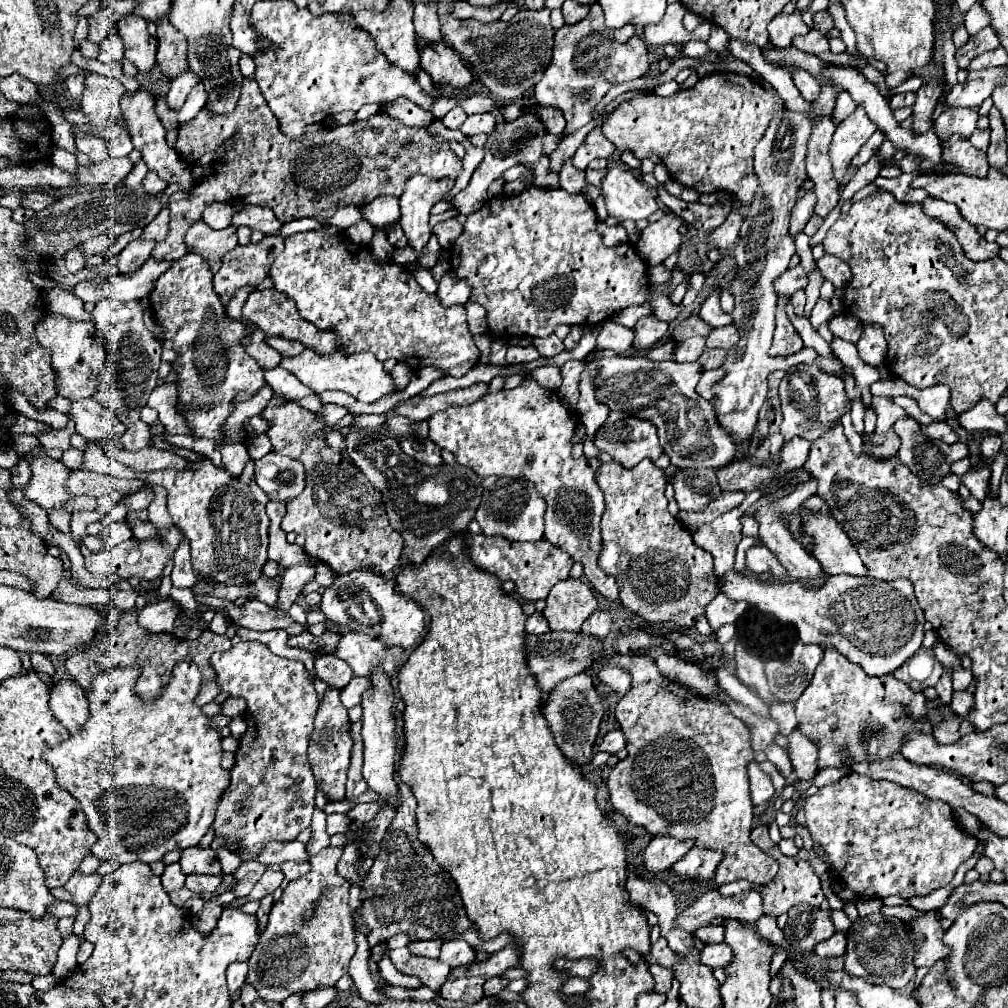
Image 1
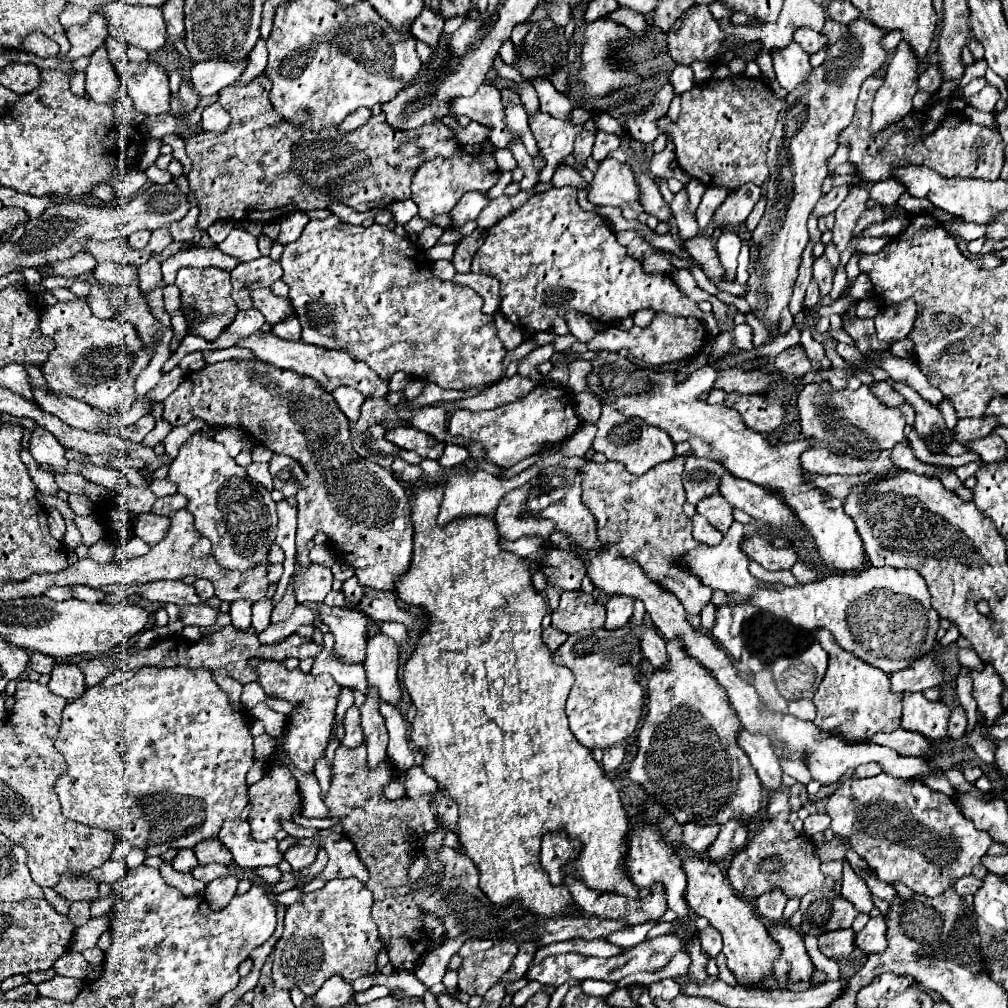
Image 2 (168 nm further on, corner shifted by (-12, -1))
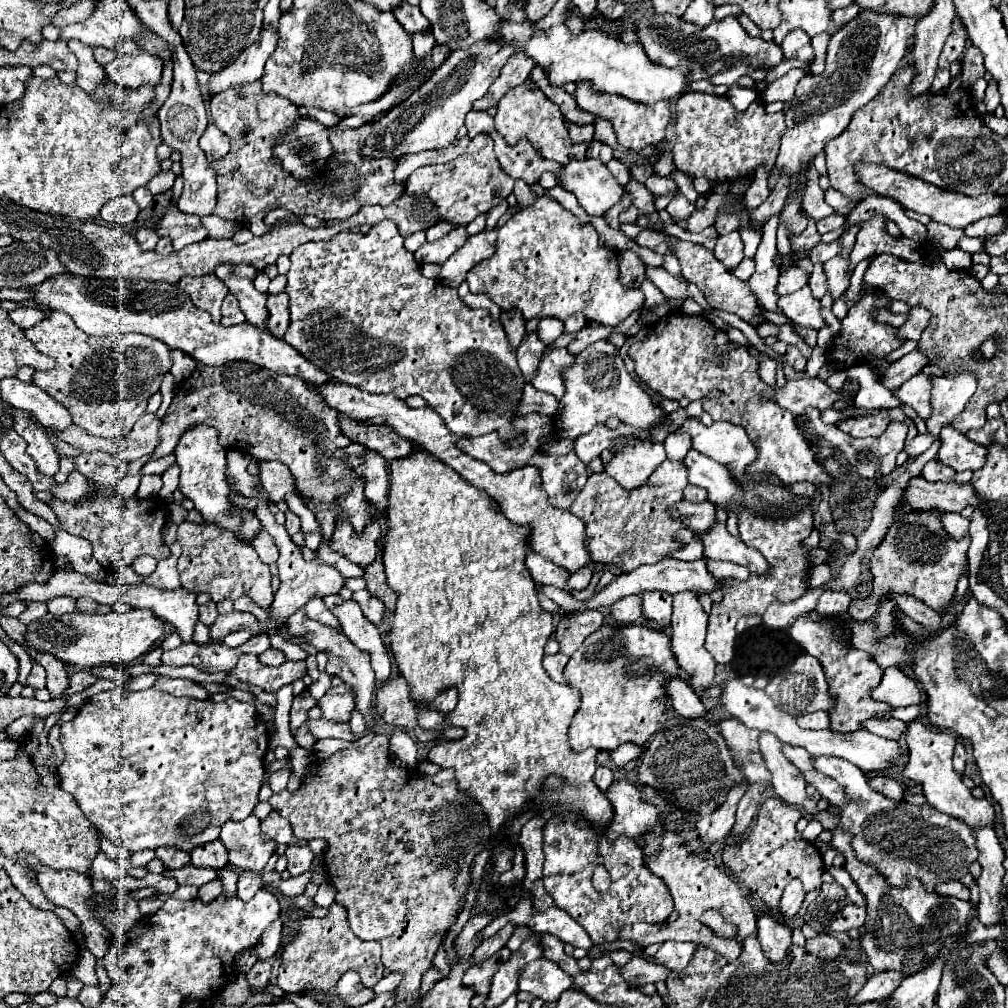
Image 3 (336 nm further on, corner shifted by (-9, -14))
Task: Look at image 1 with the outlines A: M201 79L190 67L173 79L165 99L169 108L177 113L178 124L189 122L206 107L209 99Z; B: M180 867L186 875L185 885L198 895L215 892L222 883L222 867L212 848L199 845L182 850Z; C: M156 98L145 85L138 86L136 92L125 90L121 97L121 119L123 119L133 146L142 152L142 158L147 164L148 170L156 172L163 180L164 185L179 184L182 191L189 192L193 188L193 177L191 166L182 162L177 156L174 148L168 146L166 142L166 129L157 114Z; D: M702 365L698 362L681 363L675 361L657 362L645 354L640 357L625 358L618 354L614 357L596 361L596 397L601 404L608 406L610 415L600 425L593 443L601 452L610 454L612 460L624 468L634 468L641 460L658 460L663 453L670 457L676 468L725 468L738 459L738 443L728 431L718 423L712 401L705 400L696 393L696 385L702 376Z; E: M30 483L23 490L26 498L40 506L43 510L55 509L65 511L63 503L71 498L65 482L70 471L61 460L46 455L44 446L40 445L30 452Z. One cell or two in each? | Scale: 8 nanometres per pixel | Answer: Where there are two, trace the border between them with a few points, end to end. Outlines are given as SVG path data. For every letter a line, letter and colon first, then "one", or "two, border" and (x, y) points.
A: two, border (200, 84), (188, 94), (182, 106), (176, 112)
B: two, border (187, 874), (206, 873), (221, 875)
C: one
D: two, border (611, 411), (625, 411), (630, 415), (647, 419), (656, 429), (658, 443), (663, 452)
E: one

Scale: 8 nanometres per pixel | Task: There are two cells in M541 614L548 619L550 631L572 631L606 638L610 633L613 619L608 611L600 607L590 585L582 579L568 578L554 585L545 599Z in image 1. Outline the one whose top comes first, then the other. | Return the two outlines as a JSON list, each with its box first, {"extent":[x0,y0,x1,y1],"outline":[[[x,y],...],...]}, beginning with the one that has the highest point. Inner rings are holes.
[{"extent":[541,578,597,632],"outline":[[[568,578],[554,585],[541,614],[548,619],[550,631],[580,632],[582,624],[597,607],[591,586],[582,579]]]},{"extent":[581,607,613,638],"outline":[[[597,607],[597,610],[588,616],[588,619],[581,626],[583,634],[591,634],[599,638],[606,638],[610,633],[613,619],[608,611],[602,607]]]}]

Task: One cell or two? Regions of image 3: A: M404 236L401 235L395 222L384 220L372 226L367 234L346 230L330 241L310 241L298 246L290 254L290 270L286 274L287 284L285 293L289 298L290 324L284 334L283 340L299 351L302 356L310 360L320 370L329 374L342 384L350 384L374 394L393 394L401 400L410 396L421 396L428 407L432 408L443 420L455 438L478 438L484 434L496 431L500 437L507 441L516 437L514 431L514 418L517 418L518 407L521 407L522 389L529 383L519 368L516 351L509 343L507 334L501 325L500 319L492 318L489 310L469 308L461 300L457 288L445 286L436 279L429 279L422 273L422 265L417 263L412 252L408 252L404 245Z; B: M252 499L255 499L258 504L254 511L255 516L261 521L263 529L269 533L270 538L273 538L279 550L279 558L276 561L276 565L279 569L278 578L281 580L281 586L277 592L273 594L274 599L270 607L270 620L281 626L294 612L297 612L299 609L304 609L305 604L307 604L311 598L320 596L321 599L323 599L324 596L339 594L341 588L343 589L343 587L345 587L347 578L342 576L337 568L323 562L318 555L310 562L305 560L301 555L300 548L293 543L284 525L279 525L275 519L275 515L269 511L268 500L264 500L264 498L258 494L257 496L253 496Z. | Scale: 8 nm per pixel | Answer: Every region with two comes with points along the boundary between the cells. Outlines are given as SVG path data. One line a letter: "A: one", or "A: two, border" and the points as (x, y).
A: one
B: one

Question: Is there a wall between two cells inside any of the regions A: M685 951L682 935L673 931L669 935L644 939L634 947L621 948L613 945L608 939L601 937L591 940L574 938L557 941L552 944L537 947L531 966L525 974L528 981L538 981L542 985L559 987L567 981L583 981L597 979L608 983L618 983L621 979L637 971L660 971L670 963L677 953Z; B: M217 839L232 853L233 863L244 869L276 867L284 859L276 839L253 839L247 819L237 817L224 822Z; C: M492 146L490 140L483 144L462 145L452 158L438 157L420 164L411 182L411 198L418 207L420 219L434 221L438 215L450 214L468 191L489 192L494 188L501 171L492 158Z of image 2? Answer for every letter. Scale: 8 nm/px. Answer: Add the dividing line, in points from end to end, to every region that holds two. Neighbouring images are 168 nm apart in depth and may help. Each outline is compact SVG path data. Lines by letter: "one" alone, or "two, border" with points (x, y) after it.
A: two, border (623, 949), (607, 957), (563, 952), (545, 957), (531, 966)
B: one
C: one

